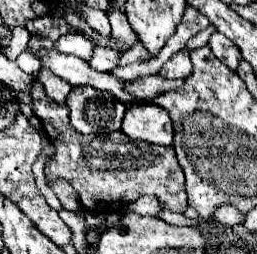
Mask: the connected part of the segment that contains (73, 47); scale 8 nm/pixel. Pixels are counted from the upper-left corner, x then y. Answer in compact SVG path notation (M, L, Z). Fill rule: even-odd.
M65 34L59 40L55 40L53 46L57 52L73 54L73 56L79 56L83 60L89 60L91 52L93 52L91 40L87 40L83 34Z

